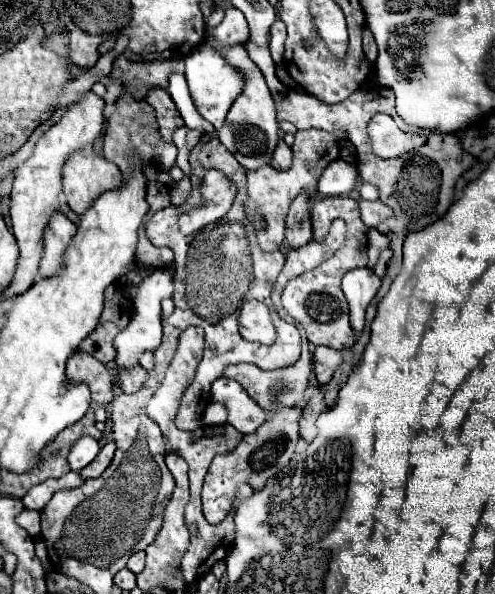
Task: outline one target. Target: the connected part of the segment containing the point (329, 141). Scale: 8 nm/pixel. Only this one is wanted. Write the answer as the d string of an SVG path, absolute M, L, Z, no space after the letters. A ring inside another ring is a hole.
M304 129L296 133L292 151L294 151L294 163L288 171L276 171L270 165L264 165L256 171L248 171L248 181L246 181L246 209L248 215L254 219L254 225L258 221L258 239L262 241L264 251L278 251L284 243L284 231L286 231L286 213L290 207L290 201L296 199L296 195L302 189L308 189L310 193L316 191L316 183L320 179L320 173L328 163L338 159L338 141L344 139L346 135L342 131L320 131L320 129Z

